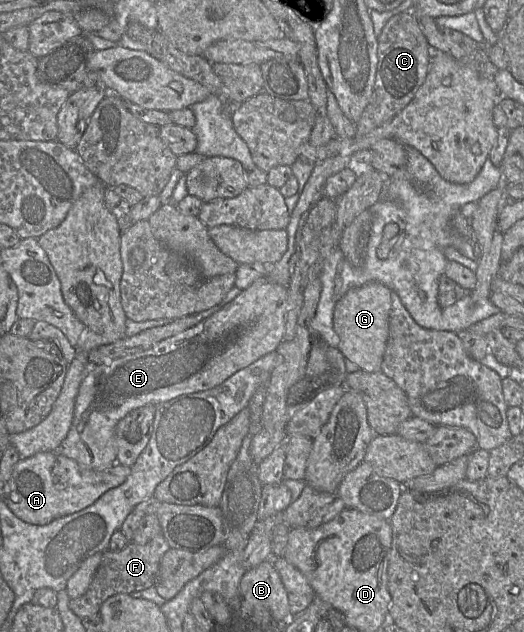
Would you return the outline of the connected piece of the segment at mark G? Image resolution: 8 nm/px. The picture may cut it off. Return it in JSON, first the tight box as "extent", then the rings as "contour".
{"extent":[333,282,392,372],"contour":[[[369,282],[350,289],[336,304],[333,314],[334,330],[339,336],[338,349],[361,370],[379,372],[389,337],[389,317],[392,291],[379,282]]]}

